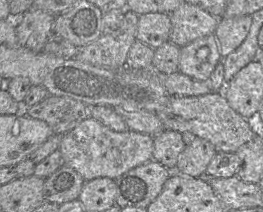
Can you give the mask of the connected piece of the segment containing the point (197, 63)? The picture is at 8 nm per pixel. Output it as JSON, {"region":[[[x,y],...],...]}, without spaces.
{"region":[[[214,33],[209,34],[180,48],[179,72],[196,80],[208,81],[222,60],[217,39]]]}

